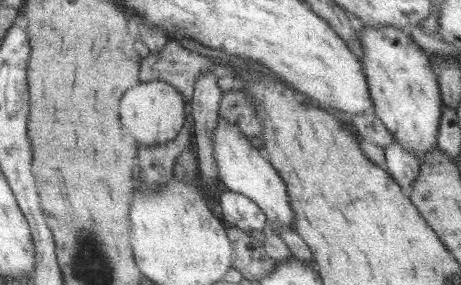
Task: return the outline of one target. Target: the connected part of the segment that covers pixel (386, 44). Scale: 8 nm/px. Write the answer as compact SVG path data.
M364 26L363 62L378 116L407 149L426 158L440 145L445 100L434 55L424 50L408 29Z

